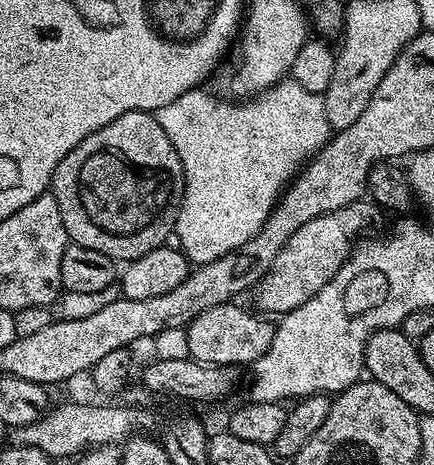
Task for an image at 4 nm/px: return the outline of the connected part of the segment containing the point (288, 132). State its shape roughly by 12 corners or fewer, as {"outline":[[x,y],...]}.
{"outline":[[292,78],[155,114],[185,171],[175,240],[194,265],[255,238],[331,139]]}

